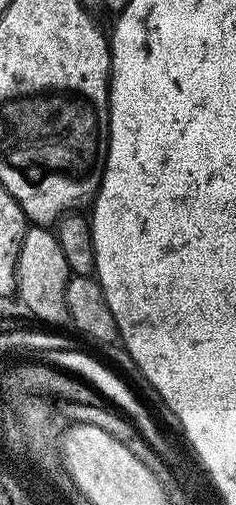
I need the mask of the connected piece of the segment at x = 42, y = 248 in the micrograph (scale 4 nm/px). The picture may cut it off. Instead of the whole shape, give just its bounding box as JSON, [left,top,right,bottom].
[16,226,70,326]

